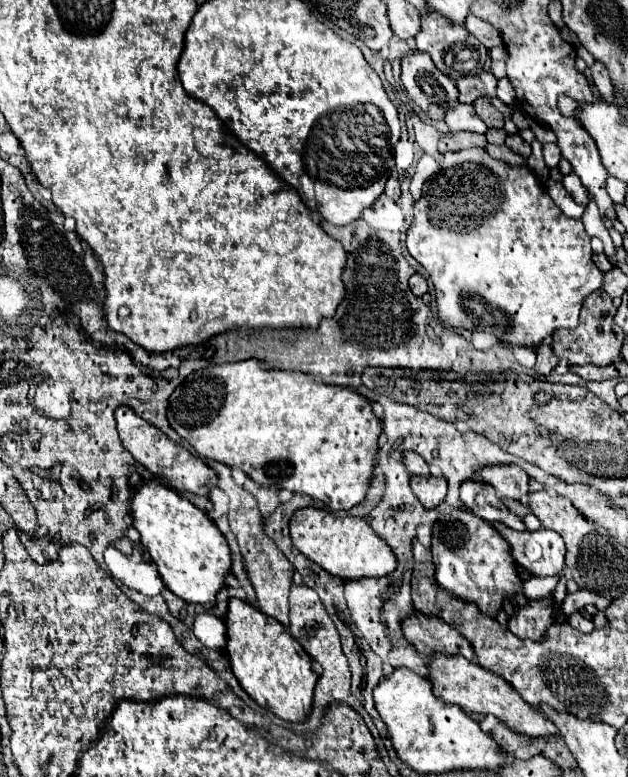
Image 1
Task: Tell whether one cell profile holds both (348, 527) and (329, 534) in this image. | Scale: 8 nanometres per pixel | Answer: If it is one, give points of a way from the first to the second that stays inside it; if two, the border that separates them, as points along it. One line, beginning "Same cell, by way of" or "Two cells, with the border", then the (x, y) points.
Same cell, by way of (338, 530)

